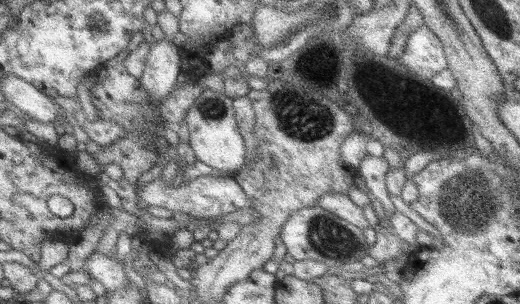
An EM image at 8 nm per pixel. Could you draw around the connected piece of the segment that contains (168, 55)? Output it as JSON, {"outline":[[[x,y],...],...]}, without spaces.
{"outline":[[[166,39],[155,40],[150,44],[140,86],[148,94],[148,100],[160,102],[174,88],[180,74],[178,46]]]}

